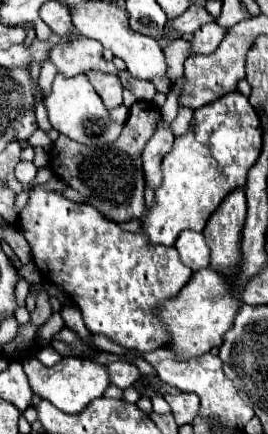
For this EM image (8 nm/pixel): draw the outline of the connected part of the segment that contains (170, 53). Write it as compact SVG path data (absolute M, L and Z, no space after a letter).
M175 39L175 41L171 41L171 43L163 49L163 53L165 53L167 61L169 61L169 79L171 79L171 81L175 81L177 77L183 75L183 63L185 63L185 59L187 59L189 53L191 53L189 45L191 45L191 43L185 41L185 39Z

